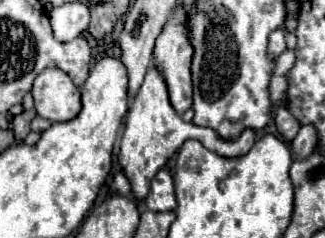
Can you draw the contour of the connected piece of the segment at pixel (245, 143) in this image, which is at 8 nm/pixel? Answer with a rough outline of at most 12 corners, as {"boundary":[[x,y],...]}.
{"boundary":[[152,65],[126,115],[120,161],[134,197],[186,139],[246,155],[256,133],[224,141],[186,123]]}

